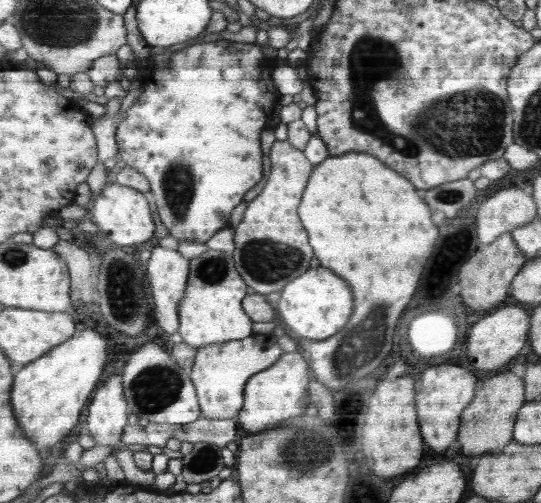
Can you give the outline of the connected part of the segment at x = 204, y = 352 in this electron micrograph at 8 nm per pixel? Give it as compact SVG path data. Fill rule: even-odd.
M272 333L250 335L245 339L200 347L191 367L190 378L197 389L202 415L209 419L231 419L241 411L245 384L252 375L271 367L283 354Z

